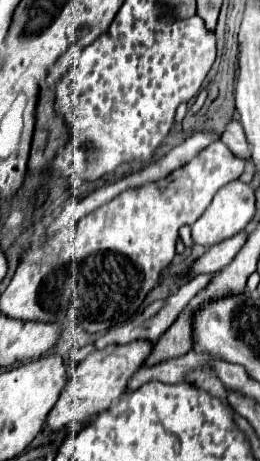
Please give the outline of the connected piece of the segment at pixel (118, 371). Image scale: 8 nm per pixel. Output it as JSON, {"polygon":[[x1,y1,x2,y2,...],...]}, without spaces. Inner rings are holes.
{"polygon":[[138,339,126,345,108,345,100,351,92,351,82,363,70,367,68,383,64,385,60,399,56,401,56,405,52,407,48,415,48,427,58,431,66,423,84,421,86,417,108,409,112,403,116,403,126,393,128,381,146,363,148,351,152,349,154,349,154,343,148,339]]}

